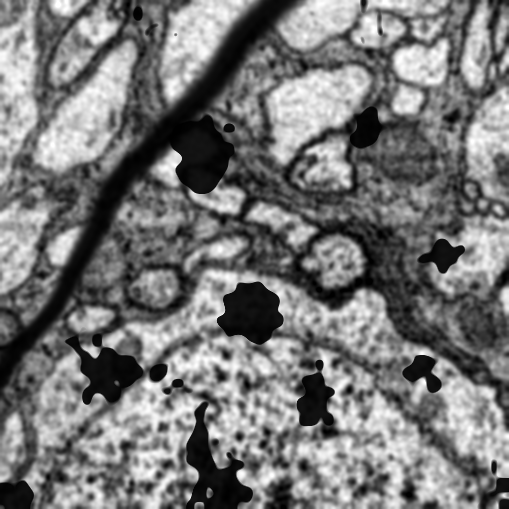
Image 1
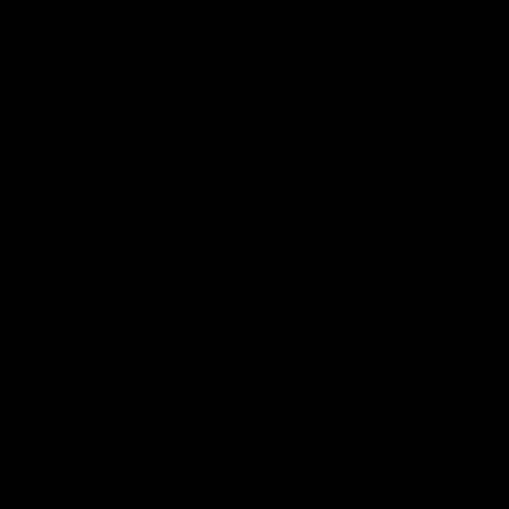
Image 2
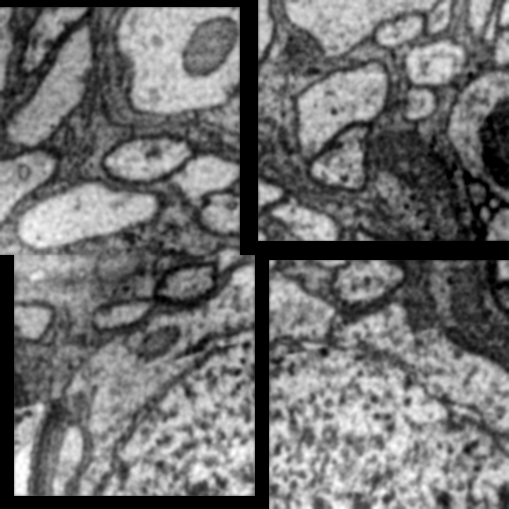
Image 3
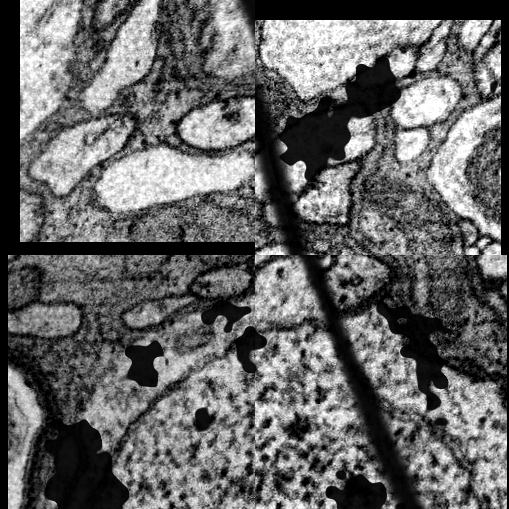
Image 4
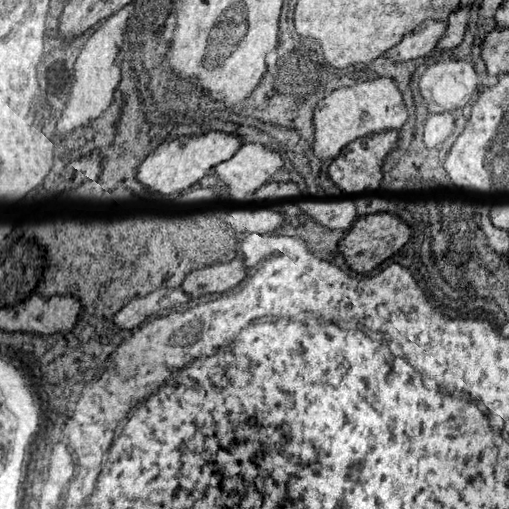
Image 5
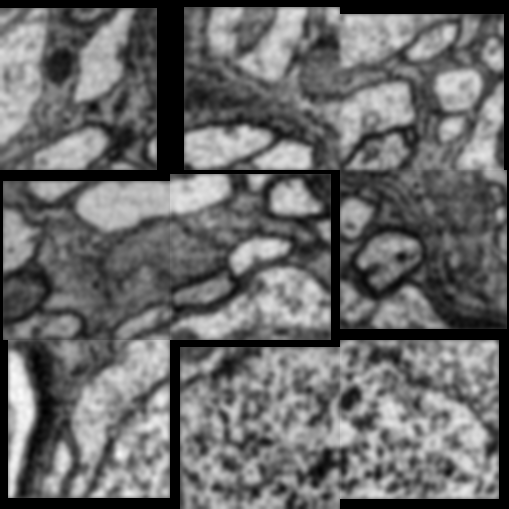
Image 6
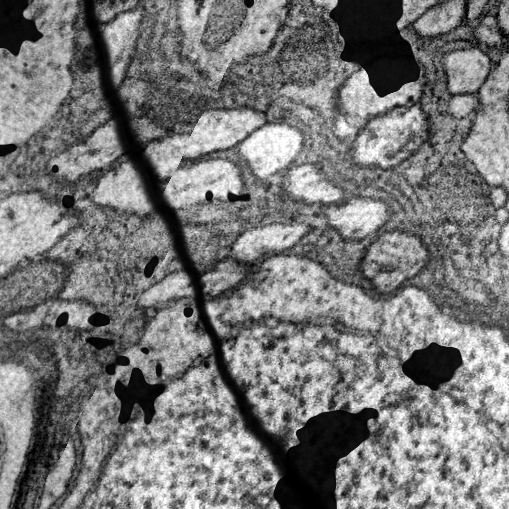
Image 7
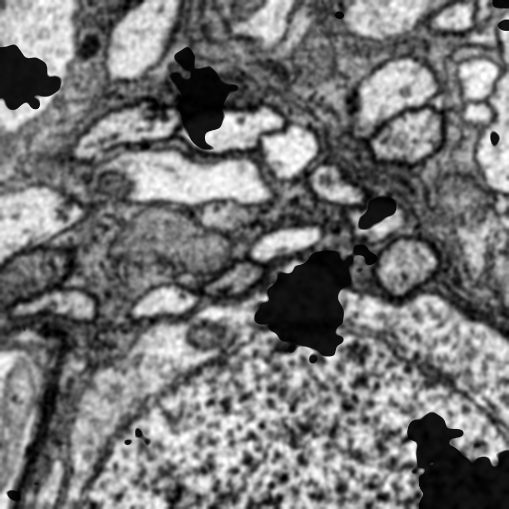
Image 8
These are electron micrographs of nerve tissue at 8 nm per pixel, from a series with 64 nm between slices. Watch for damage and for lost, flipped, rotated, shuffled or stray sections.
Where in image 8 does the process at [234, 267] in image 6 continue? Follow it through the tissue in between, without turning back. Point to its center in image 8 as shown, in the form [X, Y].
[283, 242]

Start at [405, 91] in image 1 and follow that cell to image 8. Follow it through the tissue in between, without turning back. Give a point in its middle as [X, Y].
[480, 114]

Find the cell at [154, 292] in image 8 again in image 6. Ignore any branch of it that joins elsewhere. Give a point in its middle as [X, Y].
[156, 316]

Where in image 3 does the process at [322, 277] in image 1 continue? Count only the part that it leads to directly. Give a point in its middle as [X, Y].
[371, 275]

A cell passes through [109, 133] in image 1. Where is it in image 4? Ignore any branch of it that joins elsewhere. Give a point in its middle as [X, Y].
[133, 53]

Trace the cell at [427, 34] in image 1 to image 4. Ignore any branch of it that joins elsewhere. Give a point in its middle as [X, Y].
[433, 52]

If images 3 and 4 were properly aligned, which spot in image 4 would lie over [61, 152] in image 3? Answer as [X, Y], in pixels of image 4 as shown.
[125, 124]

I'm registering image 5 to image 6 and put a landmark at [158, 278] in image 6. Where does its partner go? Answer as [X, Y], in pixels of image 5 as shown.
[166, 251]

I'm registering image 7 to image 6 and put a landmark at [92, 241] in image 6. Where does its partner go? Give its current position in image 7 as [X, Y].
[103, 232]

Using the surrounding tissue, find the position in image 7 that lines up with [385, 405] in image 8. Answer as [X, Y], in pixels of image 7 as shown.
[374, 402]

